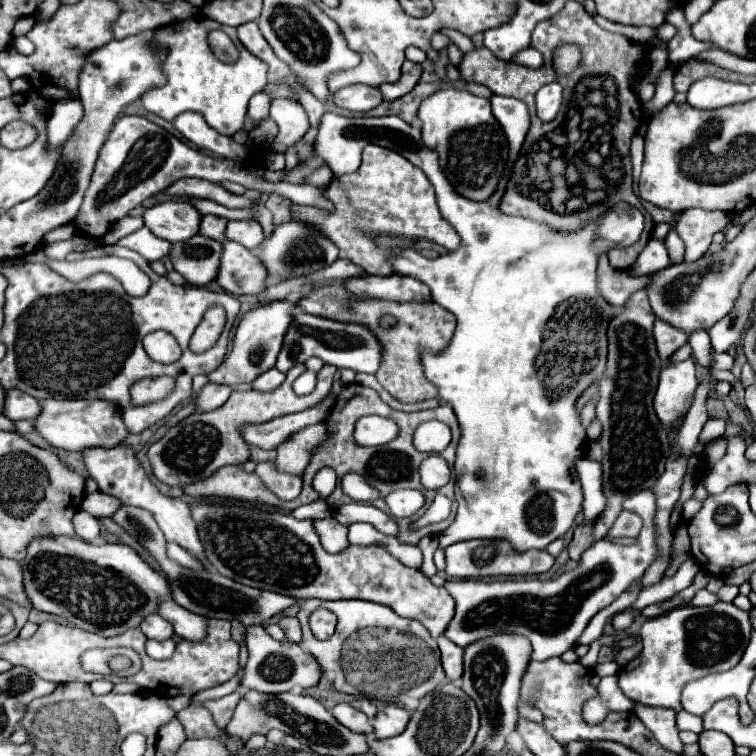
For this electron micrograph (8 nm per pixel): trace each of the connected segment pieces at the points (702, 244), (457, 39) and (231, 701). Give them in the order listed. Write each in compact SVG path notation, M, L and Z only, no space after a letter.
M689 208L681 212L677 222L677 232L683 238L687 250L685 260L697 260L707 252L711 238L715 232L725 230L729 224L729 214L723 210L705 210L705 208Z
M443 28L441 30L445 36L449 36L459 48L461 48L461 52L469 52L471 48L473 48L473 42L467 38L467 36L463 36L463 34L459 34L459 32L455 32L455 30L449 30L449 28Z
M237 690L237 692L229 694L229 696L219 698L219 700L205 702L203 706L211 710L211 714L213 714L215 722L219 724L219 728L225 728L229 724L229 720L231 720L231 716L233 716L233 712L235 712L241 698L243 698L243 690Z

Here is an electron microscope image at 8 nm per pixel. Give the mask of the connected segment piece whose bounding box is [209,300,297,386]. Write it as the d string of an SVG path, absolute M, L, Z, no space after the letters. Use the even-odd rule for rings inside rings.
M281 300L281 302L271 302L267 306L249 310L235 330L233 348L229 356L223 360L223 364L215 372L209 374L209 382L235 386L243 382L253 382L257 376L273 368L283 344L283 332L287 332L287 324L291 324L291 316L295 308L297 304L293 300Z

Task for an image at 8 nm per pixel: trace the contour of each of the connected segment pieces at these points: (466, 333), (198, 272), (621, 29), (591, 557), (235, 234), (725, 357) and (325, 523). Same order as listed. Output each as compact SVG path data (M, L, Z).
M491 96L491 106L493 106L493 114L495 118L499 120L503 132L505 132L505 138L509 144L509 156L506 163L506 169L502 174L502 178L498 183L498 187L495 190L495 194L491 194L489 200L485 202L475 202L475 200L467 200L465 196L459 196L455 192L455 188L449 184L449 180L443 176L441 168L439 168L439 160L437 160L437 154L435 150L427 148L423 144L423 138L421 138L421 130L407 124L405 120L401 120L399 116L383 116L383 118L345 118L345 116L339 116L339 114L331 114L331 112L325 112L323 118L321 118L321 126L319 126L319 134L317 134L317 140L315 140L315 152L319 158L323 158L329 168L335 176L341 176L341 174L349 174L349 172L355 172L361 164L361 152L363 148L367 146L367 142L373 142L373 144L379 144L379 146L387 146L395 152L399 152L401 156L405 156L413 166L421 168L427 178L431 180L433 188L435 188L435 194L437 194L437 204L441 208L441 214L445 216L445 220L457 230L457 234L461 236L461 246L455 250L455 252L449 252L445 256L439 256L435 260L429 260L429 258L423 258L417 250L401 250L401 252L395 252L389 256L389 264L393 268L393 274L403 274L403 276L413 276L413 278L419 278L421 282L425 282L430 288L431 296L434 302L444 307L457 318L457 328L455 328L455 334L451 338L451 342L437 354L433 352L427 352L423 350L421 352L421 362L423 362L423 372L425 372L425 378L437 388L437 398L445 400L447 404L451 404L451 408L455 410L457 414L457 420L459 420L459 426L461 426L461 440L459 440L459 448L457 448L457 460L455 460L455 474L457 474L457 488L459 488L459 508L457 508L457 516L455 520L451 522L451 526L441 532L439 536L439 546L441 548L447 548L455 542L463 542L463 540L473 540L473 538L489 538L489 540L507 540L511 542L511 546L517 550L517 552L527 552L527 550L545 550L547 544L551 544L555 538L561 538L571 526L573 526L573 520L577 516L577 512L581 510L581 504L583 504L583 492L581 492L581 484L577 482L577 476L573 472L573 460L575 458L581 458L585 454L585 444L587 444L587 436L585 436L585 430L579 422L579 414L573 412L573 398L577 398L587 386L591 386L593 382L597 382L605 370L605 362L607 362L607 324L611 320L611 306L599 296L597 292L597 284L595 284L595 268L597 268L597 256L601 252L607 252L609 248L624 248L636 243L644 228L645 219L643 214L632 207L631 205L621 202L617 205L609 208L603 214L599 220L587 224L585 228L581 228L579 232L559 232L559 230L553 230L545 224L539 224L539 222L533 222L533 220L525 220L525 218L517 218L517 216L507 216L503 214L497 204L501 200L507 186L508 178L511 174L512 165L518 158L523 143L525 141L527 130L529 130L529 112L527 112L527 106L517 100L517 98L503 98L503 96Z
M195 234L195 236L191 236L189 240L171 244L169 260L171 260L173 268L175 268L189 284L193 284L193 286L205 286L205 284L209 284L209 282L215 280L215 272L219 270L221 250L223 250L223 248L221 248L221 242L219 242L219 240L213 240L213 238Z
M593 14L595 22L609 30L609 32L617 32L617 34L623 34L625 38L633 40L633 42L649 42L649 40L655 40L657 38L657 28L637 28L637 26L623 26L623 24L613 24L609 22L607 18L601 18L597 14Z
M651 490L637 492L623 502L625 510L639 512L643 518L643 532L631 546L619 546L609 540L601 540L583 552L575 570L563 572L553 580L451 580L445 582L447 592L455 598L457 608L451 624L447 626L447 638L457 646L467 646L491 632L519 632L531 640L533 660L547 660L561 656L573 648L583 634L589 620L609 606L629 584L639 582L647 566L655 560L655 494Z
M229 220L225 236L227 240L233 240L249 250L255 250L265 238L257 220Z
M713 352L713 358L715 358L715 364L711 366L713 370L731 370L731 366L733 366L733 358L731 358L727 352L723 352L723 354Z
M323 518L323 520L315 520L315 530L319 532L321 544L327 552L337 554L343 552L349 546L347 540L347 526L339 524L335 518Z

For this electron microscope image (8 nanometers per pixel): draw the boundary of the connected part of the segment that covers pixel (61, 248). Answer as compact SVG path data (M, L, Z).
M75 236L75 238L71 238L69 242L55 242L55 244L45 246L43 252L45 252L45 256L47 256L49 260L65 260L65 256L71 252L71 244L75 244L75 240L87 240L87 238Z

